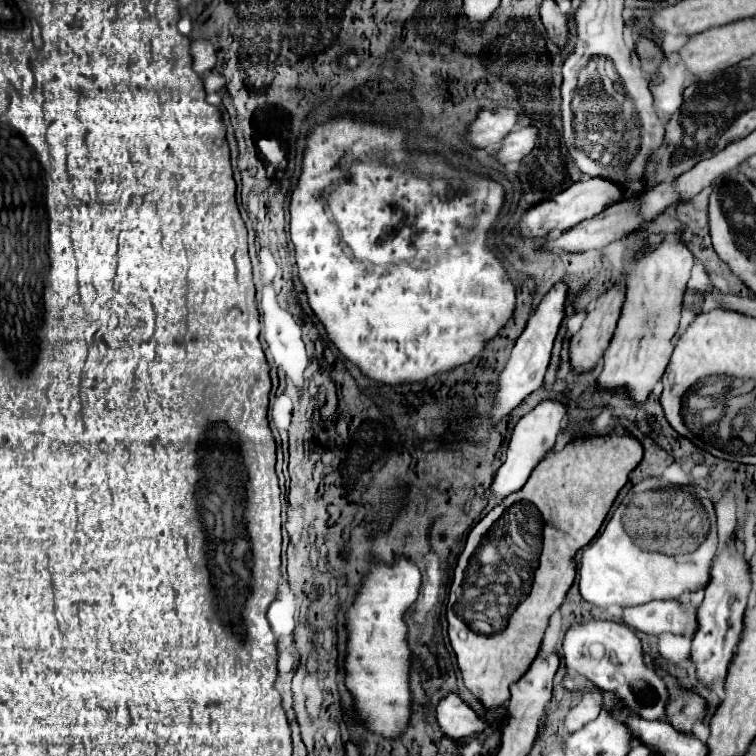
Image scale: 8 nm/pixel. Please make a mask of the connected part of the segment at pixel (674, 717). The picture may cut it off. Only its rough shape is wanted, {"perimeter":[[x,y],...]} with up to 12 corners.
{"perimeter":[[671,675],[667,717],[681,733],[693,733],[707,717],[707,701]]}

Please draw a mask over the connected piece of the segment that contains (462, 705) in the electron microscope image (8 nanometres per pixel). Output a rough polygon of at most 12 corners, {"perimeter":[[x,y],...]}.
{"perimeter":[[455,693],[437,703],[437,723],[451,739],[487,729]]}

